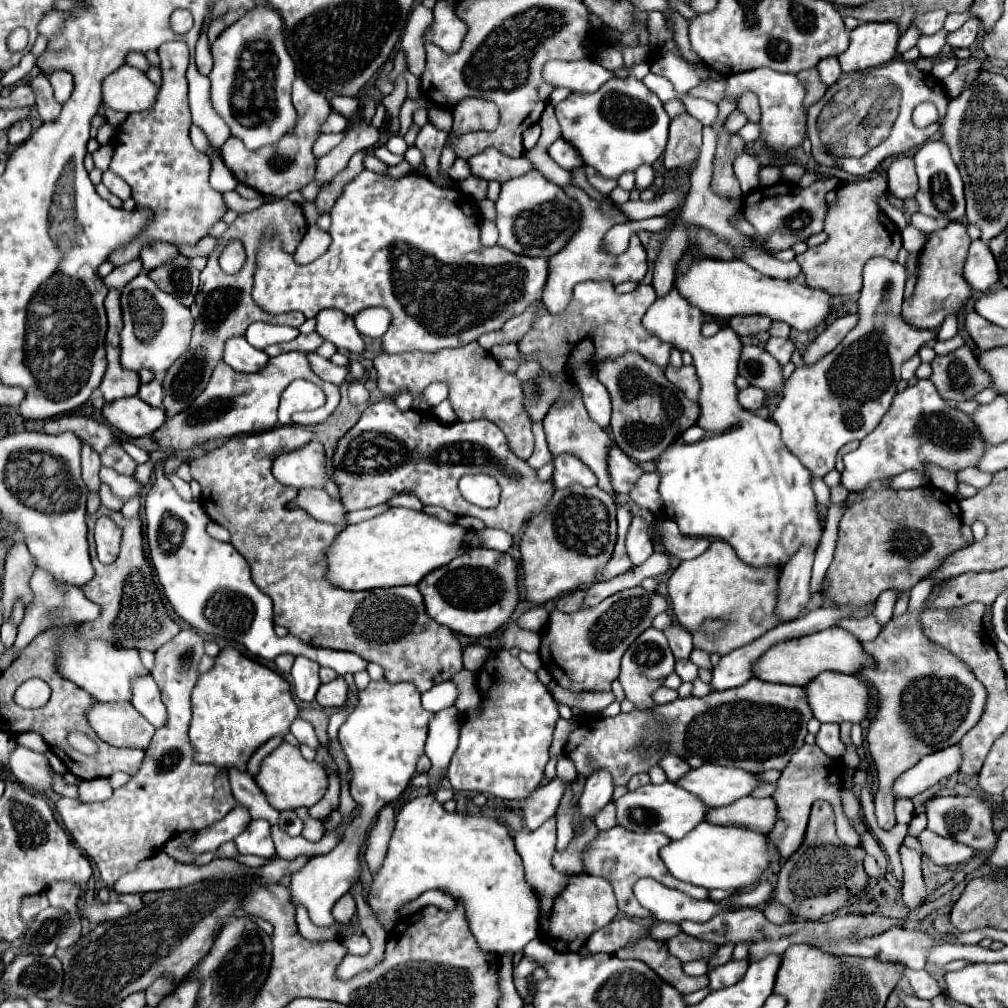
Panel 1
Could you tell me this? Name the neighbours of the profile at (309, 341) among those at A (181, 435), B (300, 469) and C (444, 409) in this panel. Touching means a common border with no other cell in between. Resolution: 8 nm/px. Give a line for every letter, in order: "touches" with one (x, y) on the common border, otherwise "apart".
A: touches (289, 351)
B: apart
C: apart

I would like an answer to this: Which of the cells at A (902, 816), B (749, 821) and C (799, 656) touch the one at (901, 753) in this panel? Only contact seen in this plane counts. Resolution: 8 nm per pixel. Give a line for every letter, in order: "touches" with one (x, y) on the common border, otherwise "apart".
A: touches (894, 811)
B: apart
C: touches (871, 656)

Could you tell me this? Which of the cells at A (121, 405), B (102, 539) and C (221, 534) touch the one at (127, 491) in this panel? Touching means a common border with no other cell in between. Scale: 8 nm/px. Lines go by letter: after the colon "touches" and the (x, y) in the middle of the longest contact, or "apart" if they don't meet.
A: apart
B: apart
C: apart

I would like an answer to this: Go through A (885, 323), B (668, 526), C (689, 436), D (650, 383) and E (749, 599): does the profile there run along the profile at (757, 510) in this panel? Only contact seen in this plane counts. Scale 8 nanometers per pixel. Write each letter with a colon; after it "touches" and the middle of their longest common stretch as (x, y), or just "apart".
A: touches (787, 447)
B: touches (682, 532)
C: touches (692, 442)
D: touches (667, 447)
E: touches (740, 558)

